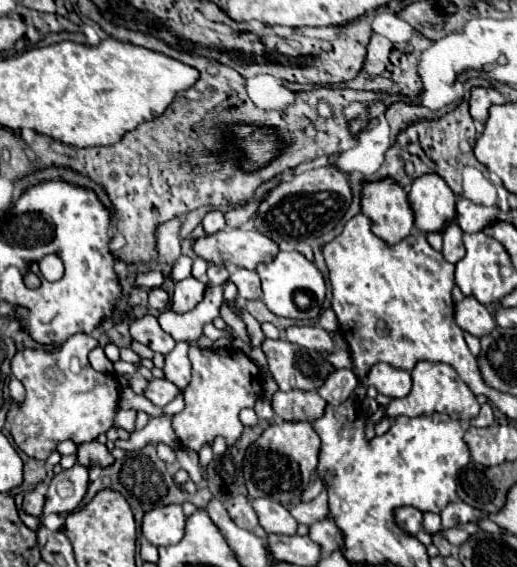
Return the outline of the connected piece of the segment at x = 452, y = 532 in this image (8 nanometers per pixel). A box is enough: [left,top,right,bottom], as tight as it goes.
[443,522,479,546]

